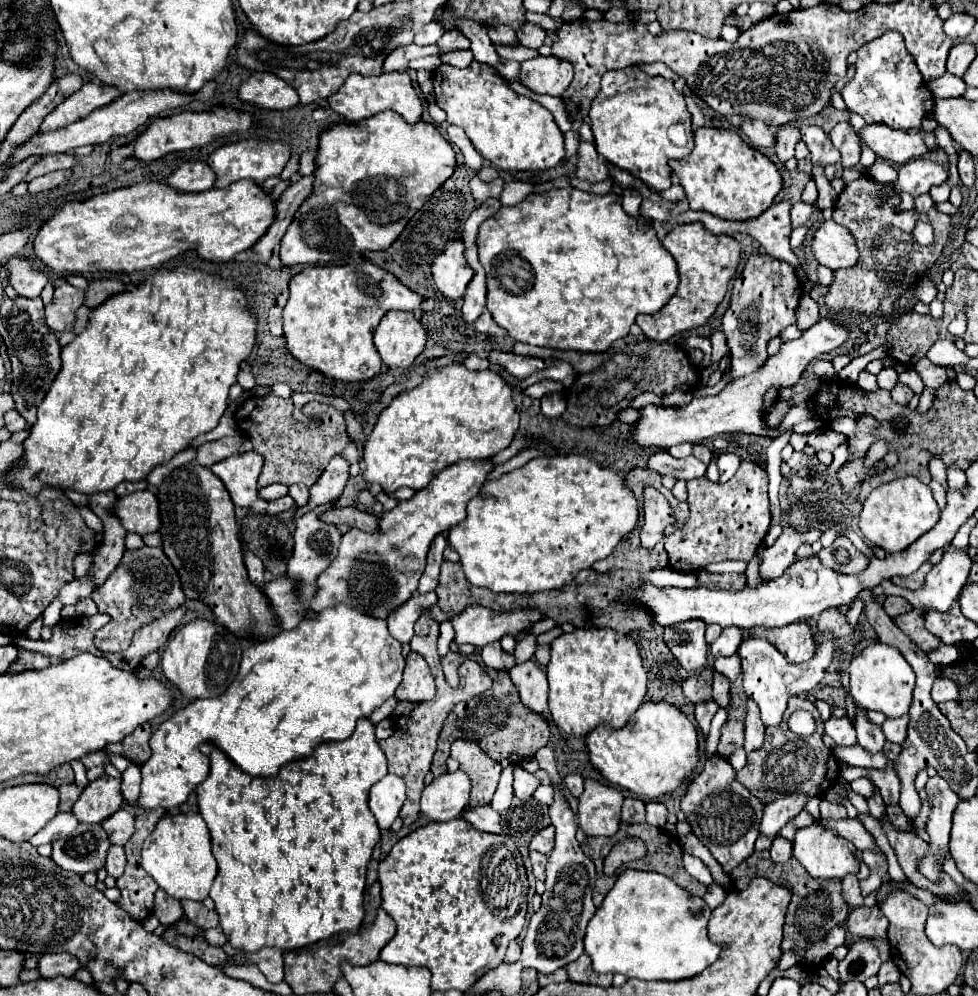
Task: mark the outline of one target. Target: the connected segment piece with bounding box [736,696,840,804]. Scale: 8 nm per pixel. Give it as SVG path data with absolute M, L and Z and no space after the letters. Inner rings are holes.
M796 696L788 702L788 712L784 716L784 724L780 728L766 728L766 742L760 750L754 750L748 754L746 766L736 772L736 780L744 784L756 798L760 798L762 804L770 804L786 794L804 792L808 796L820 796L830 786L834 786L840 778L840 766L834 758L832 750L824 746L822 734L824 734L824 722L820 720L820 714L806 696ZM796 710L808 710L816 720L816 732L810 736L798 736L788 728L788 718Z

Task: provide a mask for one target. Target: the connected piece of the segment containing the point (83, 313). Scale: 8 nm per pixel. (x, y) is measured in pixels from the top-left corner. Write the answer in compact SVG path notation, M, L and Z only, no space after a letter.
M83 305L76 311L76 324L74 325L74 328L72 328L72 331L76 335L85 330L88 323L88 315L92 310L94 310L94 308Z

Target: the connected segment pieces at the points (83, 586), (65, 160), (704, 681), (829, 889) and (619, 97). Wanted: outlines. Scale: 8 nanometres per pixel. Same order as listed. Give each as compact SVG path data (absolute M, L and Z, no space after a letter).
M86 574L82 580L72 580L72 582L68 582L68 584L60 590L58 598L62 600L64 606L66 606L66 604L76 604L78 600L90 596L92 590L94 590L94 582L92 582L92 578Z
M50 154L50 156L40 158L40 162L36 162L36 164L32 166L30 172L28 172L28 176L26 176L24 180L28 182L28 180L34 180L34 178L44 176L44 174L48 174L48 172L60 170L60 168L74 168L76 164L78 164L78 160L76 160L76 156L72 156L72 154Z
M704 668L702 672L686 678L682 684L682 690L684 690L684 696L694 704L702 700L710 700L712 698L712 670Z
M768 850L754 852L748 856L740 866L736 866L732 872L732 884L736 890L744 890L752 878L768 878L780 886L788 886L792 892L790 908L786 914L786 928L784 928L784 940L782 940L782 952L794 952L800 966L804 966L804 954L812 942L820 942L828 936L832 928L844 926L848 918L848 904L842 898L842 884L840 880L824 880L824 878L812 878L804 866L792 858L788 864L774 864Z
M636 66L612 70L602 76L602 88L592 100L588 116L598 154L610 164L628 170L656 192L672 186L668 160L680 160L694 148L692 116L686 108L684 94L674 88L672 80L648 76Z

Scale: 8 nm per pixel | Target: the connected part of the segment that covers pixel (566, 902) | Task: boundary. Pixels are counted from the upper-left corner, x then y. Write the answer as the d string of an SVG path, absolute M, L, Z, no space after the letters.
M538 770L536 776L542 784L550 784L554 788L554 802L550 806L550 818L556 828L556 846L548 856L546 866L546 892L542 894L542 908L530 920L528 932L522 940L522 956L520 964L524 968L536 968L542 974L552 974L558 968L570 964L578 956L584 954L584 932L586 924L592 918L592 888L596 884L596 868L594 862L582 852L576 832L578 824L574 820L574 812L568 804L564 790L552 784L546 770Z

